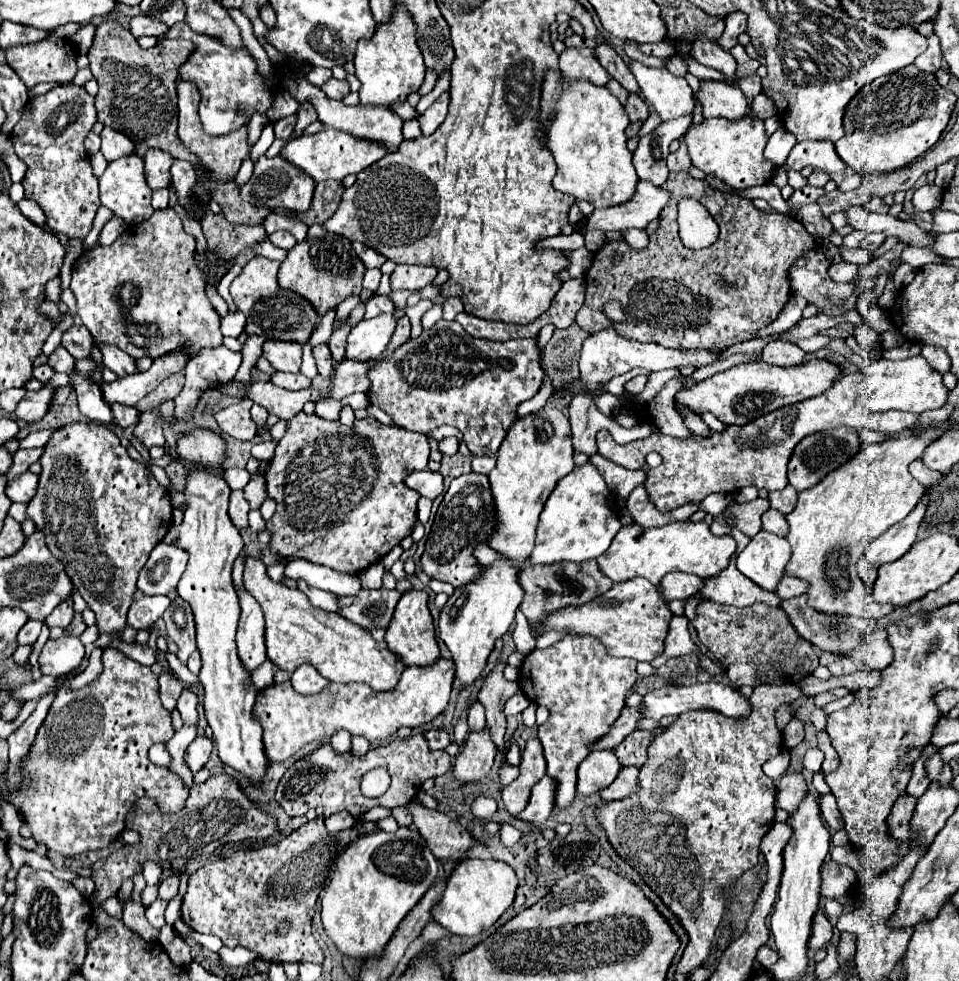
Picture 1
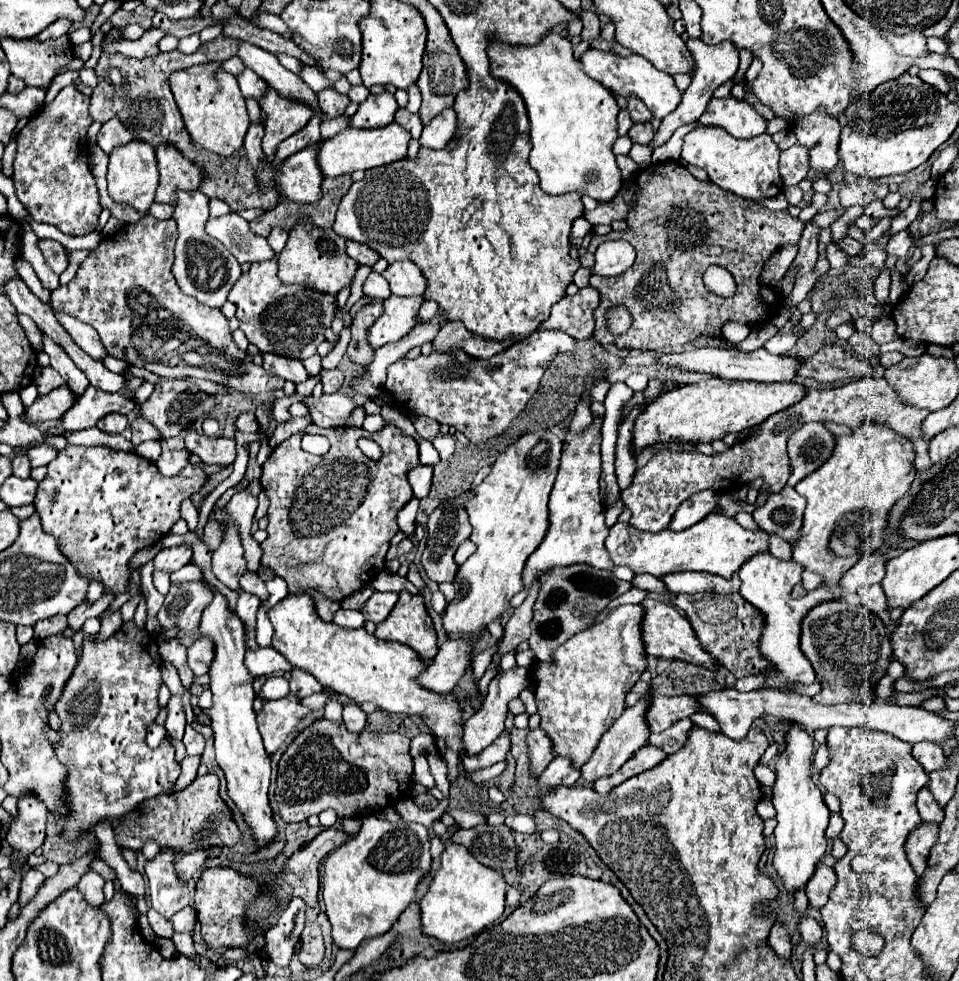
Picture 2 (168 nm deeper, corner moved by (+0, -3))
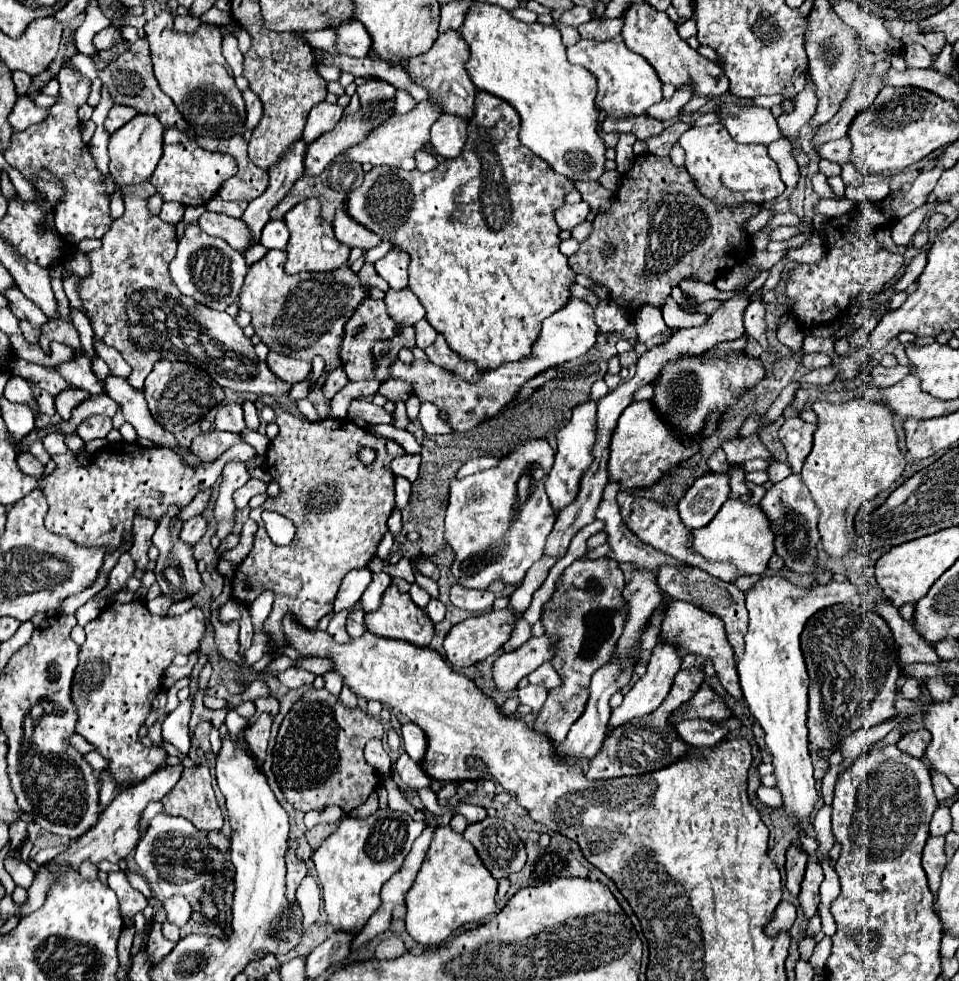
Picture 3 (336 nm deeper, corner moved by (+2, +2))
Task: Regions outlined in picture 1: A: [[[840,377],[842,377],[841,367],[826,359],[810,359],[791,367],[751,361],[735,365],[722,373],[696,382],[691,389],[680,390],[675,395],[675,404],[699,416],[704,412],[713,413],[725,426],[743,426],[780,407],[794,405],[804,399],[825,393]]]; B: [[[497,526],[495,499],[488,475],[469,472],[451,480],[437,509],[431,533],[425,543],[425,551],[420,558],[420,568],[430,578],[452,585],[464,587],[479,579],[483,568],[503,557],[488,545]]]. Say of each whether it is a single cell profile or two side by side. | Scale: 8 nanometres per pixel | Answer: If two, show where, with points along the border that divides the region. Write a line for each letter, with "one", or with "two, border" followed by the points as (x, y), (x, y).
A: one
B: two, border (487, 545), (479, 544), (473, 552), (474, 557), (483, 566)

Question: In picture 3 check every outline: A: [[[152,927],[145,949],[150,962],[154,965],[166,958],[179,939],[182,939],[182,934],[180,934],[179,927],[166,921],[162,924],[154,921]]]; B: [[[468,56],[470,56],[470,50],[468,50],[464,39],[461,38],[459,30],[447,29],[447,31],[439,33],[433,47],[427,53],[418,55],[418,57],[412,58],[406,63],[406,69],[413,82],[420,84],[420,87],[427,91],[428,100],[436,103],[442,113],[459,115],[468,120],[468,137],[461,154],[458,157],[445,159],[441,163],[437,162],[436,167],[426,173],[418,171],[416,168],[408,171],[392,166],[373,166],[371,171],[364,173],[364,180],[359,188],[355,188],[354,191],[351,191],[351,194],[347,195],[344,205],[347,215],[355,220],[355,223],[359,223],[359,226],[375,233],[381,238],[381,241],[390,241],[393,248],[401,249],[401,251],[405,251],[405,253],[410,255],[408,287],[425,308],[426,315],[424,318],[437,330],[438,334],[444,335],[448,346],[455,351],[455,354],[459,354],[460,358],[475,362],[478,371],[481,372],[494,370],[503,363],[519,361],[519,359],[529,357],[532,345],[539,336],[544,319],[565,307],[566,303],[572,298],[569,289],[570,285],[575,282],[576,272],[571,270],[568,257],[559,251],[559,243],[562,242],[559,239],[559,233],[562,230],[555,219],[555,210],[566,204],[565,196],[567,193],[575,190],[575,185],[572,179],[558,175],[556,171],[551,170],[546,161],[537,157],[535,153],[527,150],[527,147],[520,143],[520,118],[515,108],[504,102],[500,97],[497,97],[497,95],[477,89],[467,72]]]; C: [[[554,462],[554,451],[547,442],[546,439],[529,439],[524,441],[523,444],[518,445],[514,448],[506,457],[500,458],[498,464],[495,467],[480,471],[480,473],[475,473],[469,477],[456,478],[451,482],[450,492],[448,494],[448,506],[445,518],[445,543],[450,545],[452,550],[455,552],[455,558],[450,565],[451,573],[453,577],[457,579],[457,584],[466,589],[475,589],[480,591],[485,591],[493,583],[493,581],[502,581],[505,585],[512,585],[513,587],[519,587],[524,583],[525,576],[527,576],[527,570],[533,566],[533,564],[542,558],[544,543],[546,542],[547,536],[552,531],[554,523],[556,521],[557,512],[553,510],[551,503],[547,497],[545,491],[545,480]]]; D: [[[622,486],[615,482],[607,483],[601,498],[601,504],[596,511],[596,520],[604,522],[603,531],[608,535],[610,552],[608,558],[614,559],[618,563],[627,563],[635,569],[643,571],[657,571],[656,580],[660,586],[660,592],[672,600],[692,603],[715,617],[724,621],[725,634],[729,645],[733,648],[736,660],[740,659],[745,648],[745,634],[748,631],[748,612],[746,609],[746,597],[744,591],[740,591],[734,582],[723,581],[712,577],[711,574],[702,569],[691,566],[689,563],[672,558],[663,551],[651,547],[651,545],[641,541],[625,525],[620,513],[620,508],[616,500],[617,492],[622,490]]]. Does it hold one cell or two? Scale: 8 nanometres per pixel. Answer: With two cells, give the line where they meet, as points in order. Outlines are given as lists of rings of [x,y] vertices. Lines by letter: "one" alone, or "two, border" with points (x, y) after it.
A: two, border (162, 924), (161, 933), (175, 944)
B: two, border (477, 89), (474, 92), (473, 111), (470, 120)
C: one
D: two, border (692, 567), (664, 565), (657, 571)

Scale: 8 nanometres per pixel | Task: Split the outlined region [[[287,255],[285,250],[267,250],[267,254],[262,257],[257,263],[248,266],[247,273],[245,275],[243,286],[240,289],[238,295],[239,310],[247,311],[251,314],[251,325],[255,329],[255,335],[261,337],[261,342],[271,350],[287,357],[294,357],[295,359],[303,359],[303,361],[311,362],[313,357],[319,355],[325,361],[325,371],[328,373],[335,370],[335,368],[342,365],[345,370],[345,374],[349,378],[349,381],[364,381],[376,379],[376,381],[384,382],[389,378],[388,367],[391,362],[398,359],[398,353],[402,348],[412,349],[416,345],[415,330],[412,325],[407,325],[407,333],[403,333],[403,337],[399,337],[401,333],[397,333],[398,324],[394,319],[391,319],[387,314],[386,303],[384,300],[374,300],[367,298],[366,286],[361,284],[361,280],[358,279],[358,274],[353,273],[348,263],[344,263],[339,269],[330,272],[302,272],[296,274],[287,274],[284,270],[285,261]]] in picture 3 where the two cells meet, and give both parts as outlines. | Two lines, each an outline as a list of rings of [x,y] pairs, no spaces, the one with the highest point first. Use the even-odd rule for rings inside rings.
[[[267,250],[267,254],[257,263],[248,266],[243,286],[238,295],[239,310],[251,314],[251,325],[255,335],[271,350],[287,357],[303,359],[311,362],[319,355],[325,361],[328,373],[342,365],[340,362],[340,346],[344,337],[344,328],[353,312],[367,298],[366,286],[361,284],[358,274],[353,273],[348,263],[330,272],[302,272],[287,274],[284,270],[287,255],[285,250]]]
[[[366,298],[357,306],[344,328],[344,337],[340,346],[340,362],[349,381],[376,379],[384,382],[389,378],[388,367],[398,359],[402,348],[412,349],[416,345],[415,330],[407,325],[407,333],[399,337],[398,324],[387,314],[384,300]]]

